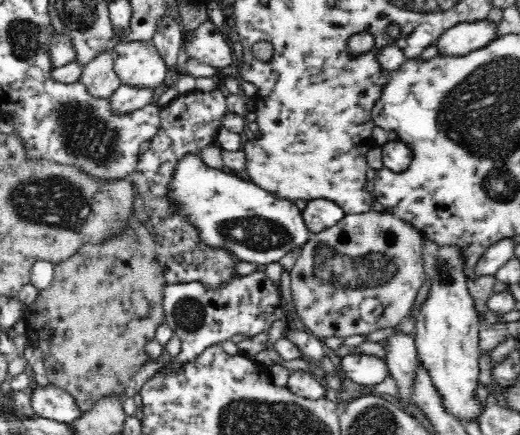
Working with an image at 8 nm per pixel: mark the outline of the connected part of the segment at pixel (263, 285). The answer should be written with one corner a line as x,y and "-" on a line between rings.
265,271
236,276
217,288
201,280
169,284
164,291
163,307
166,323
182,345
175,357
159,363
153,371
158,374
179,374
185,364
193,362
208,346
229,340
235,334
250,337
266,332
277,320
286,320
288,313
281,292

